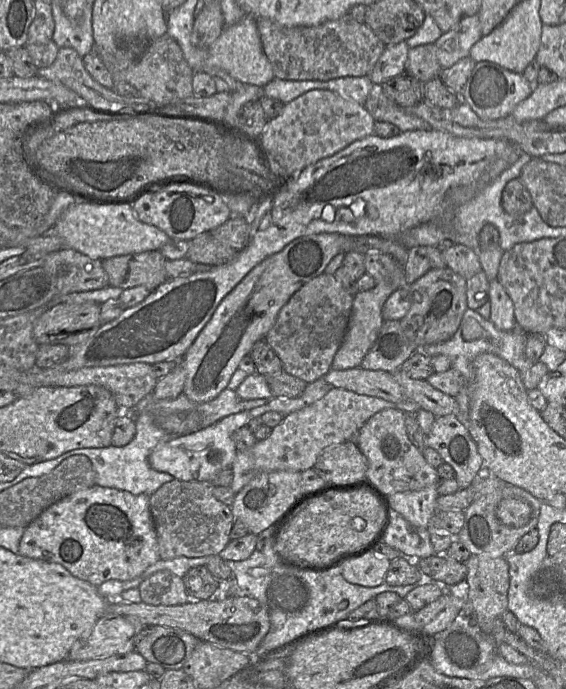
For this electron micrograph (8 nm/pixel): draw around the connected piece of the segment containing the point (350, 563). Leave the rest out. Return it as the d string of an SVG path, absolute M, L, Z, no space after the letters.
M375 551L346 561L339 572L352 584L375 587L384 583L390 560Z

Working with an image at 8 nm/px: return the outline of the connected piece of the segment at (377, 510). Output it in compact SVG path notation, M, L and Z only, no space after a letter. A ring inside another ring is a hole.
M329 491L305 502L294 512L275 539L276 552L300 563L326 564L343 552L371 545L383 533L385 524L385 509L370 491Z

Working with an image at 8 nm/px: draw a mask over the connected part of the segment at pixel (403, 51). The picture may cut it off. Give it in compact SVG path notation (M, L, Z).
M406 41L386 45L374 68L368 74L371 82L381 85L385 81L405 72L409 46Z

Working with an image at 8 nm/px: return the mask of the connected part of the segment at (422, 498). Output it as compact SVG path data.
M438 486L389 495L389 503L392 510L399 513L413 526L429 528L437 498Z

